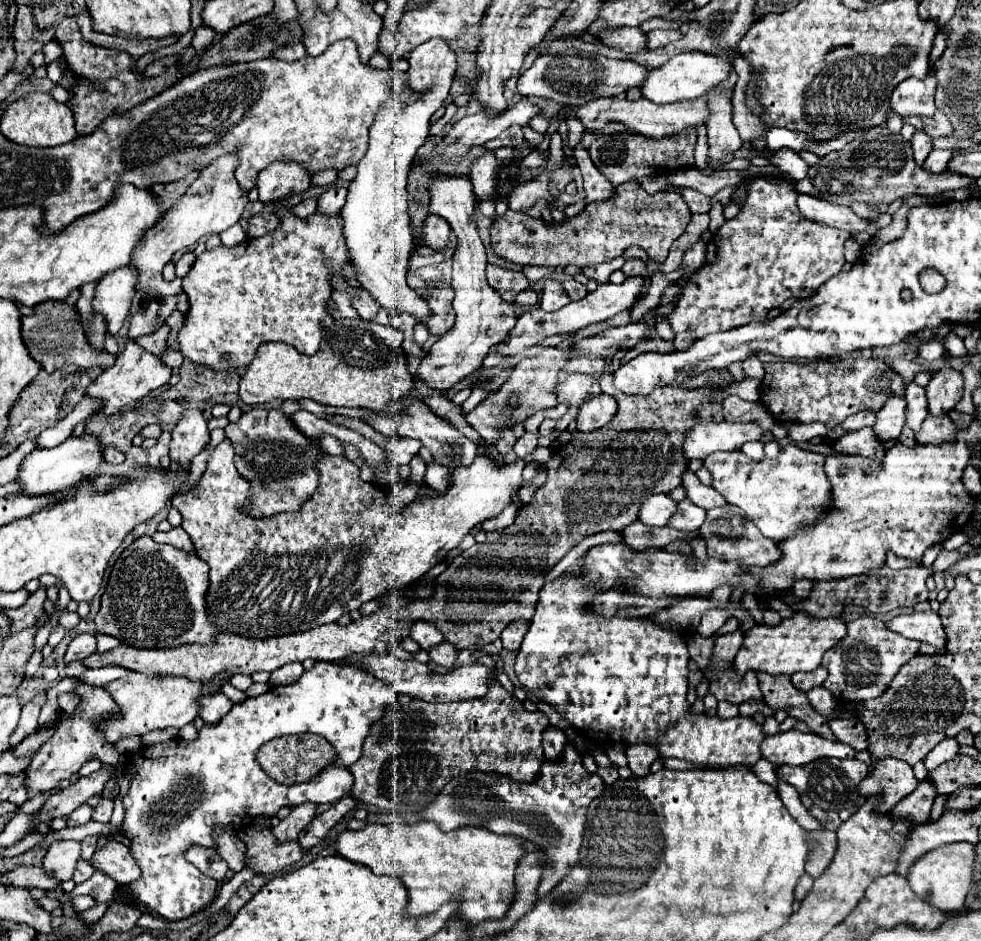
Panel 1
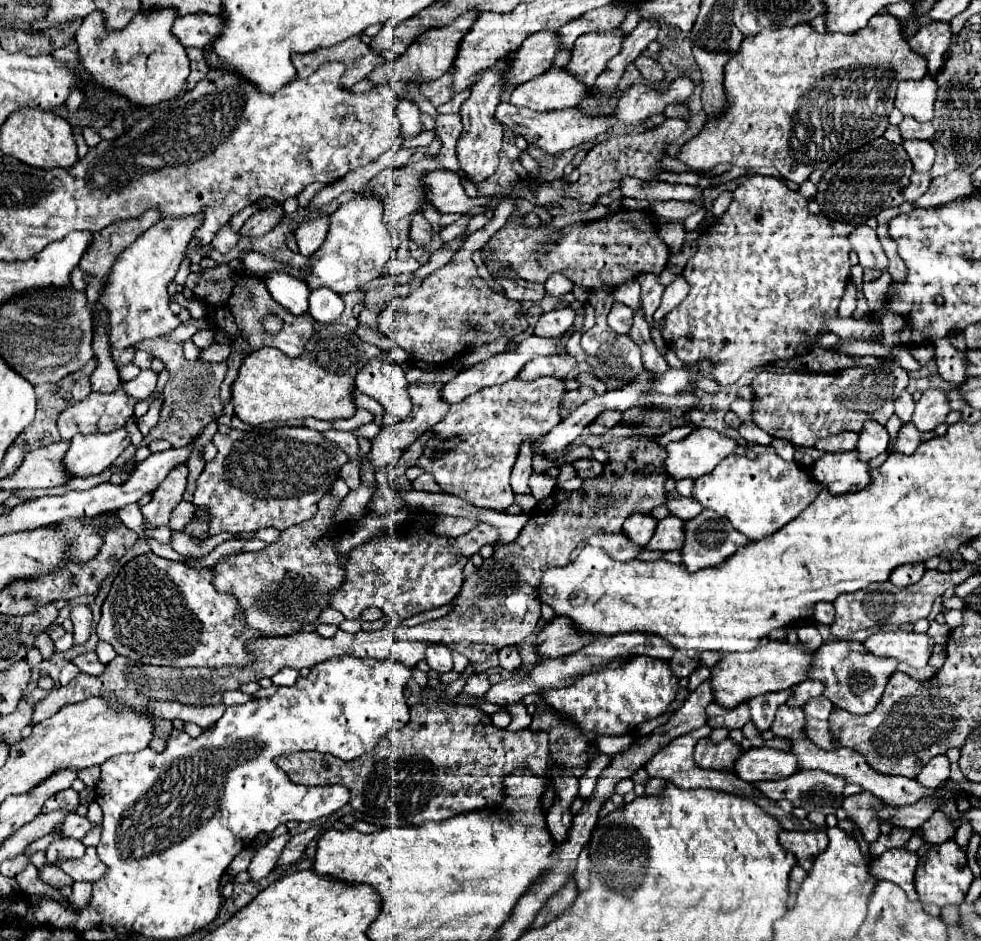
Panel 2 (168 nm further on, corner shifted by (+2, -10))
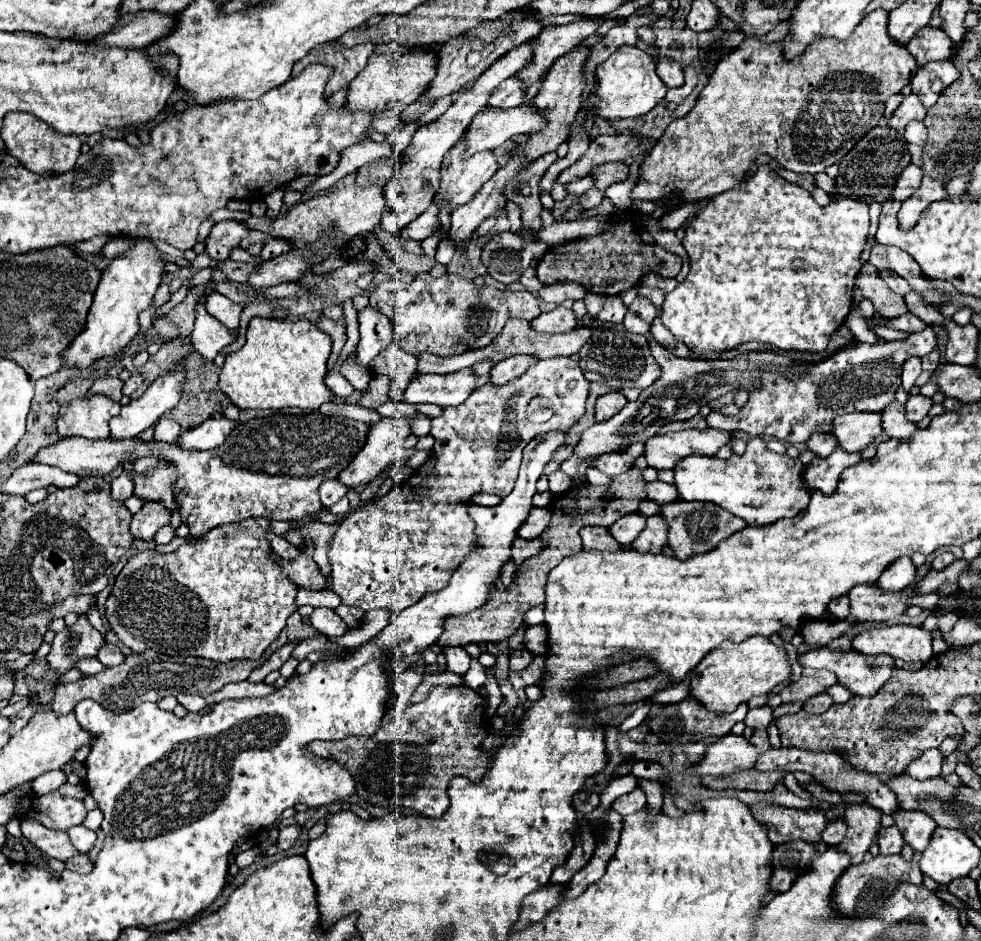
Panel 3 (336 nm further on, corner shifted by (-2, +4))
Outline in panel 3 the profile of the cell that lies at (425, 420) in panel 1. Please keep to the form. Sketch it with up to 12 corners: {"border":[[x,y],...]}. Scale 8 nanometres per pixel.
{"border":[[367,306],[359,312],[355,360],[371,370],[373,358],[395,342],[393,326]]}

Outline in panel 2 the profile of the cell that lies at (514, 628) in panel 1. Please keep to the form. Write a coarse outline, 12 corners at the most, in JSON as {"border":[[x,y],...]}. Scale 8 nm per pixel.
{"border":[[515,646],[499,650],[499,666],[515,672],[521,656]]}

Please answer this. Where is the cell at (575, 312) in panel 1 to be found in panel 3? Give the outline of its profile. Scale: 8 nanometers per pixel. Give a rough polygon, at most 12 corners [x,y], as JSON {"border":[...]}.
{"border":[[497,362],[451,374],[421,374],[403,392],[407,404],[459,406],[489,382]]}

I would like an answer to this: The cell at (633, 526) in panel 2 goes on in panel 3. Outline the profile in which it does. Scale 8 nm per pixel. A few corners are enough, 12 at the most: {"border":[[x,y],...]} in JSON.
{"border":[[631,512],[609,528],[621,546],[629,544],[645,528],[643,514]]}

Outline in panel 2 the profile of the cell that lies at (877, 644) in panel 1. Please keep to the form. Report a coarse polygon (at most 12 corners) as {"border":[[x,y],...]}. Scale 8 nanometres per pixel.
{"border":[[827,642],[811,680],[851,714],[869,714],[897,660],[861,642]]}

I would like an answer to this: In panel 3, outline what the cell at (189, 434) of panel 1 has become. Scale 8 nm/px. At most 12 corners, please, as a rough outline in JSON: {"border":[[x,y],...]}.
{"border":[[145,502],[133,516],[135,538],[151,540],[169,524],[171,510]]}

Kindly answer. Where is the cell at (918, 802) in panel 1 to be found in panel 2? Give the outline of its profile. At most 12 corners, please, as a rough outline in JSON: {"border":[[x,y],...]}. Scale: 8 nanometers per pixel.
{"border":[[891,830],[869,844],[873,856],[885,850],[903,848],[911,838],[911,830]]}

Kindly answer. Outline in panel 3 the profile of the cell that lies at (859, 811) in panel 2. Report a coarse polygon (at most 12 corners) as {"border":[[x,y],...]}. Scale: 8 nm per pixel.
{"border":[[861,802],[847,804],[847,836],[837,848],[861,864],[873,844],[881,812]]}

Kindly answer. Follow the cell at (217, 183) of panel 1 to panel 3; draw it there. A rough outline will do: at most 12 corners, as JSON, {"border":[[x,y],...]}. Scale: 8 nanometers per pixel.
{"border":[[149,238],[111,258],[63,366],[89,366],[139,332],[167,264]]}

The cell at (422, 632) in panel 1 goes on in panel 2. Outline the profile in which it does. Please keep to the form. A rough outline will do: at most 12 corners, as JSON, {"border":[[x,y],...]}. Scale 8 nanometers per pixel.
{"border":[[443,644],[427,646],[427,664],[435,672],[451,672],[451,650]]}

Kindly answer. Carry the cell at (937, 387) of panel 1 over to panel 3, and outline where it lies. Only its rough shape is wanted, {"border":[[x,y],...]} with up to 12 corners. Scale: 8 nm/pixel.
{"border":[[923,394],[909,396],[905,410],[911,422],[927,416],[933,400]]}

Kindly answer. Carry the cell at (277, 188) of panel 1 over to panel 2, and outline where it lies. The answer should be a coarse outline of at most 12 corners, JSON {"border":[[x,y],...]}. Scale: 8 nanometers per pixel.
{"border":[[281,204],[259,210],[241,226],[239,236],[259,238],[277,226]]}

